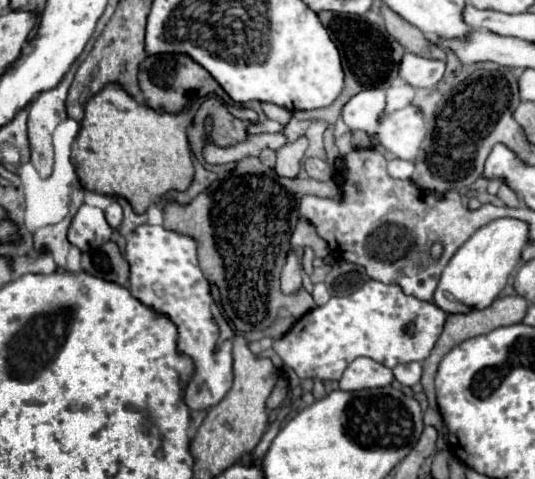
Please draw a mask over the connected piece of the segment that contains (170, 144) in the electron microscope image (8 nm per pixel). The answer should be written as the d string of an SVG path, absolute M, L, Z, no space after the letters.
M105 85L85 105L79 135L71 145L71 161L83 189L121 195L133 205L135 213L147 211L151 203L157 203L171 189L187 189L193 179L193 163L185 131L193 115L193 105L179 113L159 113L139 105L121 85Z

